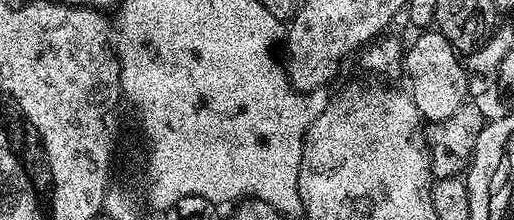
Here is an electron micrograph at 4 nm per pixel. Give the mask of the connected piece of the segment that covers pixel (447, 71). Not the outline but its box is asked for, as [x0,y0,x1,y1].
[403,31,469,122]

